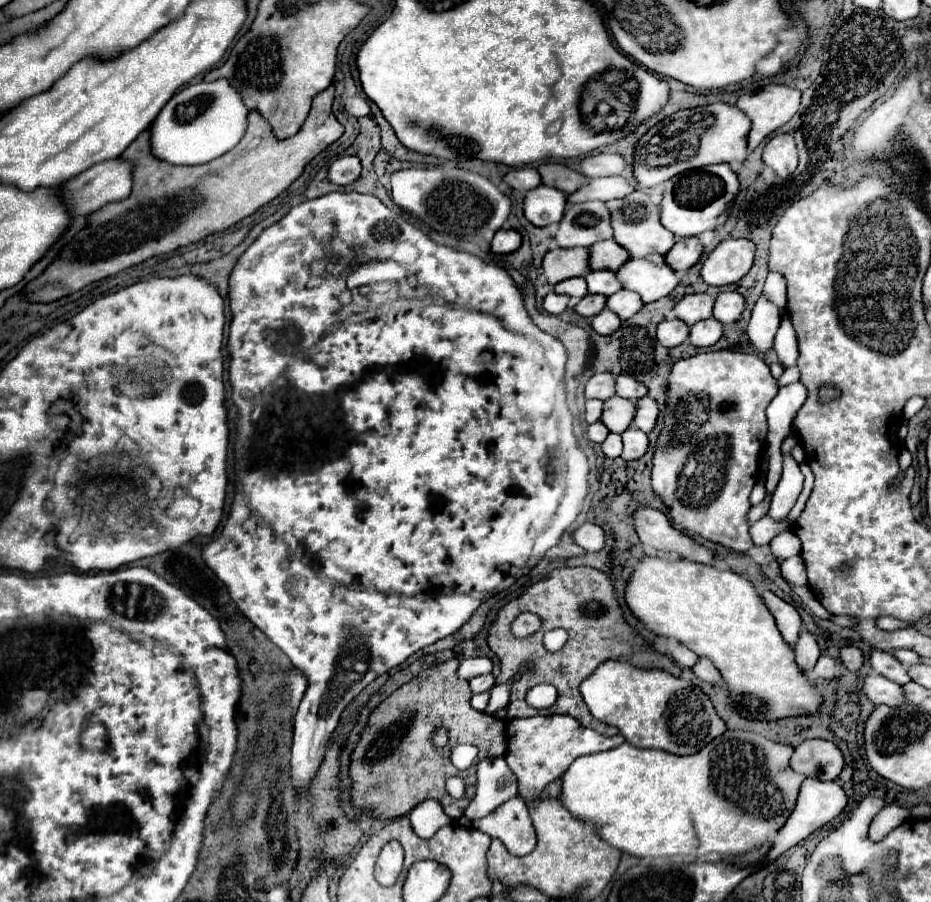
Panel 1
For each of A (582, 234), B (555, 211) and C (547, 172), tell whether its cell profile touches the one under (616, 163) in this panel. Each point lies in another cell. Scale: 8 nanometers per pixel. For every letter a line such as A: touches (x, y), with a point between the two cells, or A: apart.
A: apart
B: apart
C: touches (583, 174)

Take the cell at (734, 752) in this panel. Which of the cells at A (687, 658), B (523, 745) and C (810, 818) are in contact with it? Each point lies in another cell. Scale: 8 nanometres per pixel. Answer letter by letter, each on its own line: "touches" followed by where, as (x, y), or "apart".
A: apart
B: touches (591, 754)
C: touches (790, 812)

